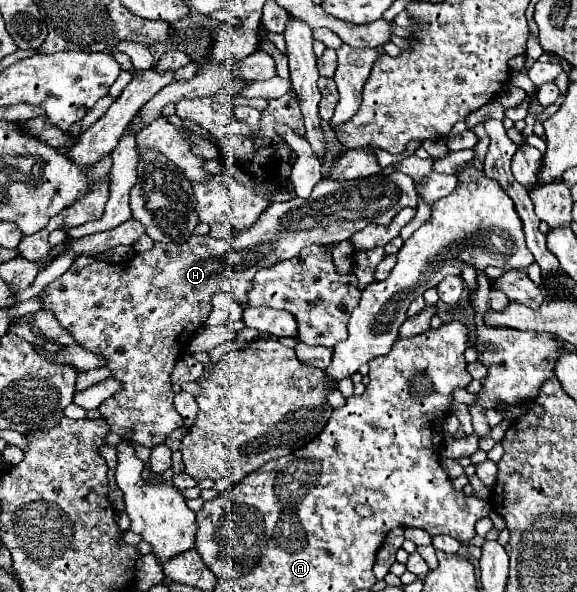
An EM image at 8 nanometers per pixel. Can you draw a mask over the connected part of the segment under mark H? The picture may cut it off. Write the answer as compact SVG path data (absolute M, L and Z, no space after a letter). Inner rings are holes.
M394 171L390 175L374 175L366 179L354 181L328 181L322 179L310 199L292 199L286 203L272 203L266 213L252 225L250 231L232 233L230 239L212 239L210 235L204 237L190 237L186 243L154 243L150 251L134 253L124 263L106 263L96 261L90 257L76 257L70 269L64 273L62 279L54 281L40 297L44 299L44 309L50 309L64 329L68 329L74 339L84 345L88 351L102 355L108 361L108 369L112 375L122 383L122 391L114 397L106 399L98 411L108 421L112 433L124 435L130 433L132 439L140 445L152 447L164 443L164 439L184 427L184 419L174 407L174 393L170 385L170 373L182 355L190 337L204 327L212 303L210 297L214 291L230 293L242 307L246 307L246 293L252 289L252 279L256 271L262 267L270 267L276 261L296 257L308 245L330 245L350 239L350 233L364 229L370 223L388 225L394 215L404 207L418 207L418 195L414 189L412 177ZM312 217L312 229L302 227L300 221Z

